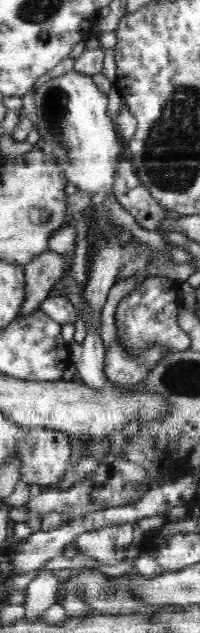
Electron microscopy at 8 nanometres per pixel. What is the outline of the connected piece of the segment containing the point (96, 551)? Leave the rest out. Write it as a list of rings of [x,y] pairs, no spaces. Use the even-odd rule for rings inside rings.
[[[133,524],[104,527],[81,533],[73,542],[78,545],[79,554],[88,555],[102,564],[115,565],[125,560],[126,551],[133,542],[133,530]]]

